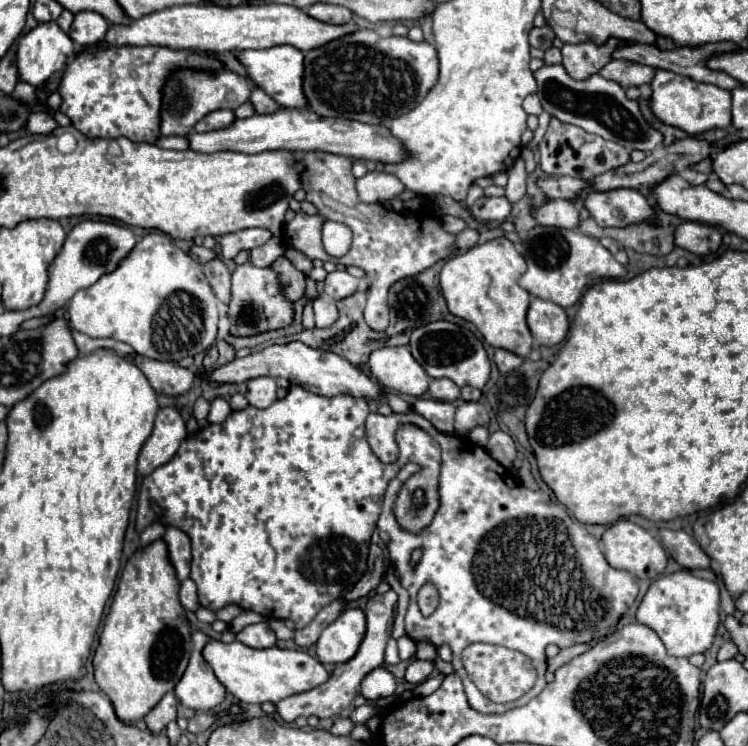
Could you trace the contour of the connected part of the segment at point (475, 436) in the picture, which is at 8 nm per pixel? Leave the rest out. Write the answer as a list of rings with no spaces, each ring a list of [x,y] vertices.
[[[478,426],[478,428],[474,428],[472,432],[470,432],[470,440],[474,442],[474,444],[478,444],[478,446],[486,446],[486,442],[488,442],[488,436],[490,436],[490,432],[488,432],[488,428],[484,428],[484,426]]]

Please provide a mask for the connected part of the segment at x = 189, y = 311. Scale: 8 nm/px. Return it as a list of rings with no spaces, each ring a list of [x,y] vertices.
[[[150,232],[114,272],[72,296],[68,320],[86,336],[114,338],[130,344],[140,356],[176,362],[206,352],[214,344],[218,304],[200,264],[174,246],[166,234]]]

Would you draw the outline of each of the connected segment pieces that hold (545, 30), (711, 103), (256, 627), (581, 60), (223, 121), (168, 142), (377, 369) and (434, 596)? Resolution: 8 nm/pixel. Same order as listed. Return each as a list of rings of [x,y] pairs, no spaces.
[[[550,26],[530,30],[530,46],[534,46],[534,48],[548,50],[552,46],[552,40],[554,40],[554,30]]]
[[[656,70],[652,82],[652,96],[650,96],[650,108],[654,116],[670,126],[676,126],[684,130],[690,136],[698,136],[702,132],[714,130],[714,128],[726,128],[730,126],[732,114],[730,114],[730,92],[724,88],[718,88],[714,84],[700,84],[694,82],[688,76],[680,76],[668,70]]]
[[[260,622],[260,624],[252,624],[252,626],[246,626],[242,632],[236,634],[236,638],[250,646],[250,648],[272,648],[276,646],[276,634],[270,630],[270,626],[266,622]]]
[[[610,38],[602,46],[594,42],[564,44],[562,46],[562,66],[574,80],[584,80],[586,76],[598,74],[610,60],[612,52],[624,46],[622,40]]]
[[[214,110],[210,114],[206,114],[196,126],[196,132],[208,132],[208,130],[218,130],[218,128],[226,128],[226,124],[234,122],[234,112],[232,110]]]
[[[158,136],[156,144],[160,148],[172,148],[172,150],[186,150],[188,148],[188,140],[182,136]]]
[[[406,346],[374,350],[368,366],[370,374],[388,390],[412,396],[422,396],[428,390],[430,376],[426,376],[424,368],[412,358]]]
[[[424,584],[420,588],[418,606],[424,616],[430,616],[438,608],[438,588],[434,588],[434,584]]]

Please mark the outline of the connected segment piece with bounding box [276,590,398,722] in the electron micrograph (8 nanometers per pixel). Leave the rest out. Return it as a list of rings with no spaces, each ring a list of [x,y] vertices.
[[[388,590],[386,594],[376,594],[368,600],[366,604],[366,618],[368,618],[368,630],[366,630],[366,638],[362,640],[356,656],[344,664],[338,664],[334,668],[334,672],[330,674],[330,678],[312,688],[312,690],[306,690],[306,692],[300,692],[300,694],[294,694],[290,698],[284,698],[280,700],[276,706],[278,706],[278,714],[286,720],[286,722],[294,722],[298,716],[318,716],[318,718],[332,718],[336,714],[340,714],[344,708],[348,708],[356,694],[358,694],[358,688],[360,688],[360,682],[362,678],[372,672],[374,668],[380,668],[384,664],[384,648],[386,648],[386,642],[392,634],[392,618],[394,618],[394,608],[396,608],[396,592],[394,590]]]

